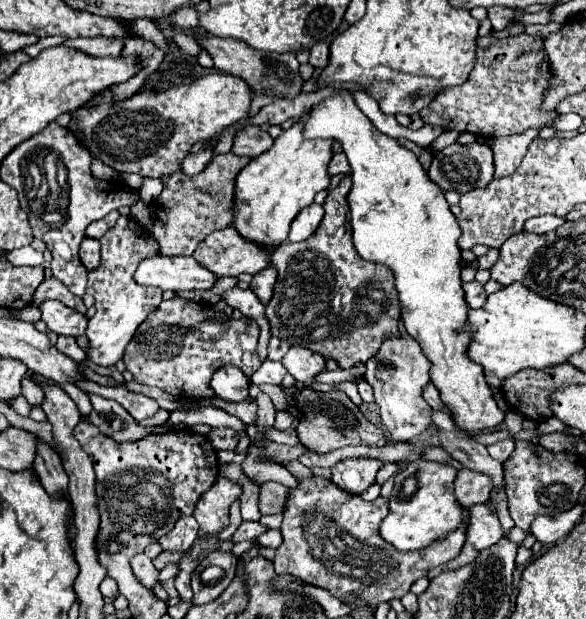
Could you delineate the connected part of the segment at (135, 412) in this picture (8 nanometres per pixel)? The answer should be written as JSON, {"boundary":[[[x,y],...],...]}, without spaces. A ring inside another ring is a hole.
{"boundary":[[[100,386],[98,394],[102,398],[110,398],[110,400],[118,402],[122,408],[128,410],[128,414],[134,420],[150,418],[150,416],[154,416],[160,410],[160,406],[152,398],[136,394],[136,392],[130,392],[126,388],[122,388],[122,386],[116,386],[116,388],[112,388],[112,386]]]}

